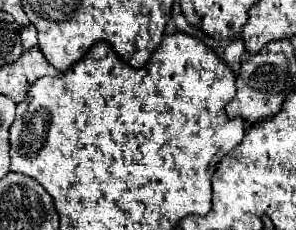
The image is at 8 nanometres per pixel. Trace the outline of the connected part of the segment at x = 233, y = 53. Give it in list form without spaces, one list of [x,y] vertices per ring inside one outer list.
[[[235,39],[231,41],[231,45],[225,49],[223,53],[223,61],[229,63],[229,67],[239,73],[239,63],[241,63],[241,57],[245,55],[245,43],[241,39]]]

